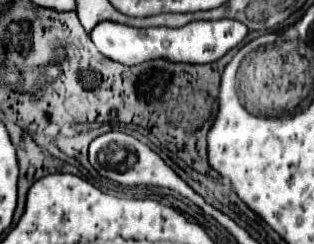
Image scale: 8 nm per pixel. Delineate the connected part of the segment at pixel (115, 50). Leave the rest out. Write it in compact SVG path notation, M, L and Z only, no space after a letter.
M111 20L99 22L91 30L91 40L107 58L133 66L151 58L167 58L187 64L209 64L235 48L247 36L247 26L237 20L199 20L181 28L131 28Z

